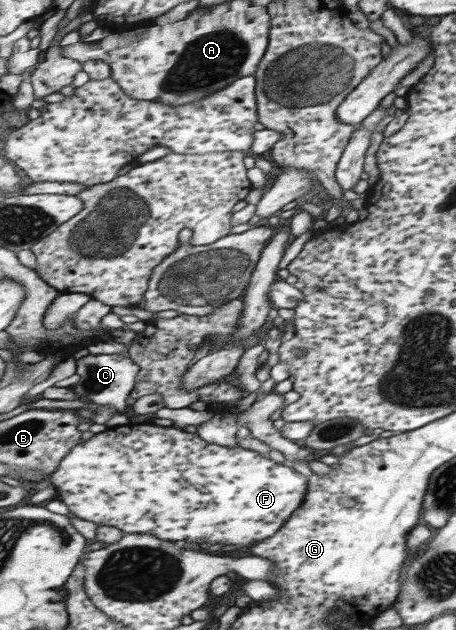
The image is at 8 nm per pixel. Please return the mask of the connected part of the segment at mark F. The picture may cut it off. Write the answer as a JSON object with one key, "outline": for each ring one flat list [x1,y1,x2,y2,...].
{"outline":[[133,424,133,426,120,425,114,428,107,428,101,433,93,435,90,439,83,440,79,446,72,448,72,451,60,462,59,468,49,476,49,481,57,490,57,498,83,520,91,520,95,524,103,526,117,526,123,532,129,534,155,534,163,540,187,540,187,542,209,542,209,544,237,544,237,546,253,546,257,542,263,542,265,538,271,538,277,534,277,530,292,518,305,502,309,488,309,478,299,473,291,464,277,463,271,460,268,455,261,455,259,452,241,448,239,446,225,446,211,444,203,440,197,432,183,432,179,428,163,428,153,424]]}

